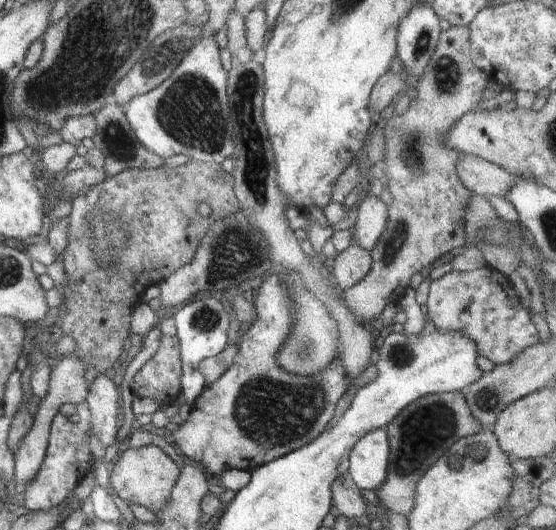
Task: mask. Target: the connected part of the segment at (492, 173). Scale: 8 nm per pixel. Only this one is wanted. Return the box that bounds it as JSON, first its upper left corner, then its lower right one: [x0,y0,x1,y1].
[456,154,516,197]

